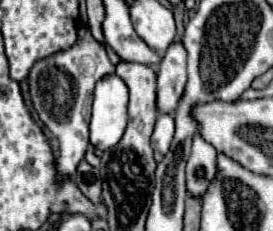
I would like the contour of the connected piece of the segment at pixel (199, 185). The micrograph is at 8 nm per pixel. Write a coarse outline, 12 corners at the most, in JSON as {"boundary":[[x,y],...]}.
{"boundary":[[199,134],[187,160],[187,192],[201,198],[217,174],[217,150]]}

